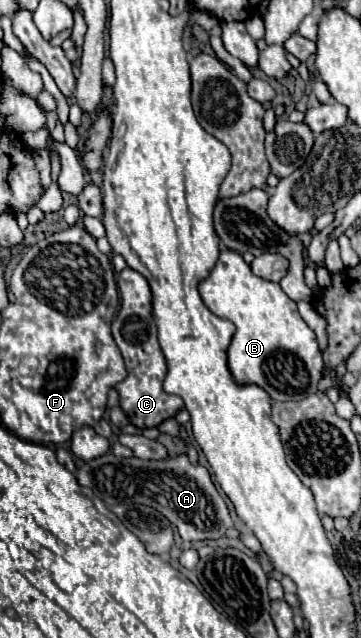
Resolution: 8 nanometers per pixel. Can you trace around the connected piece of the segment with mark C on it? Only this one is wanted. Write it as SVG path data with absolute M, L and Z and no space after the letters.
M128 266L118 274L116 282L122 302L112 322L112 334L128 370L128 376L116 384L120 394L120 408L138 428L160 426L164 420L174 418L176 412L184 408L184 402L178 396L166 394L162 388L162 380L166 378L166 358L162 356L162 348L158 344L158 328L152 316L152 292L146 278Z

